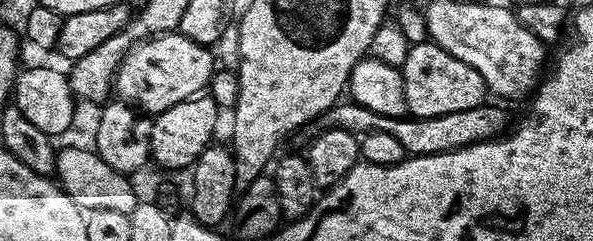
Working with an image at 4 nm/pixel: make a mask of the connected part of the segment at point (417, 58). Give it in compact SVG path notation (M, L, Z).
M432 42L412 45L399 69L406 88L408 115L419 120L471 110L487 96L483 78L475 69Z

